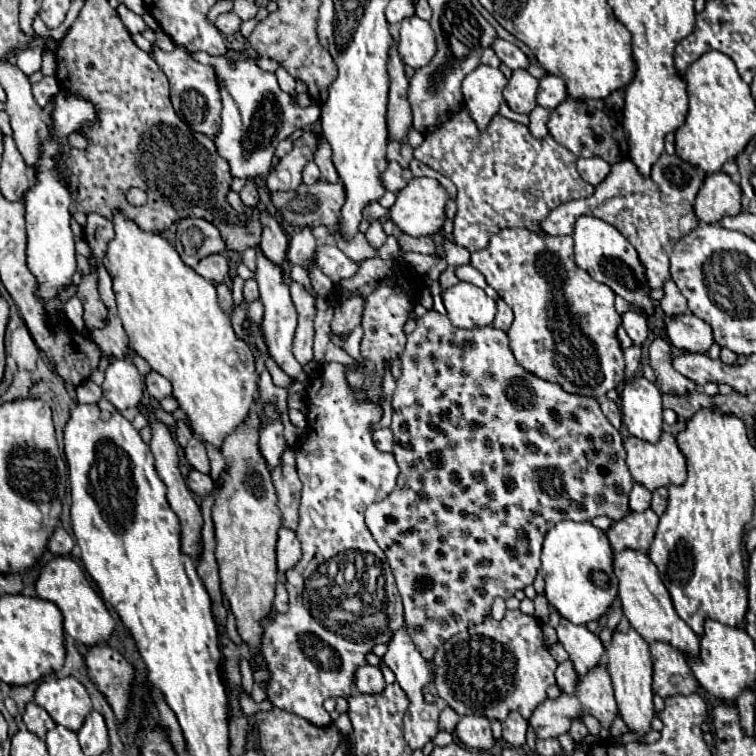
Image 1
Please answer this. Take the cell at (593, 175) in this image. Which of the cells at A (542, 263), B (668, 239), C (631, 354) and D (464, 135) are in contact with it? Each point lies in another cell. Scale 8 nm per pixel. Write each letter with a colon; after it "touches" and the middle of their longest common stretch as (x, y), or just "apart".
A: apart
B: touches (605, 177)
C: apart
D: touches (580, 174)

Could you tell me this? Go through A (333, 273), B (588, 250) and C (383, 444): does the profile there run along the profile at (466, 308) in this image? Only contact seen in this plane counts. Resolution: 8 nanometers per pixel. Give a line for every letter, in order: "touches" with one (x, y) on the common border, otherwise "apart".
A: apart
B: apart
C: apart

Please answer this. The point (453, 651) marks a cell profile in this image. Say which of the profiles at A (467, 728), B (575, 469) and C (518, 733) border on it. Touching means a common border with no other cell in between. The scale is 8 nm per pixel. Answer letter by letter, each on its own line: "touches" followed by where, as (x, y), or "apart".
A: touches (478, 715)
B: touches (459, 634)
C: touches (518, 713)

